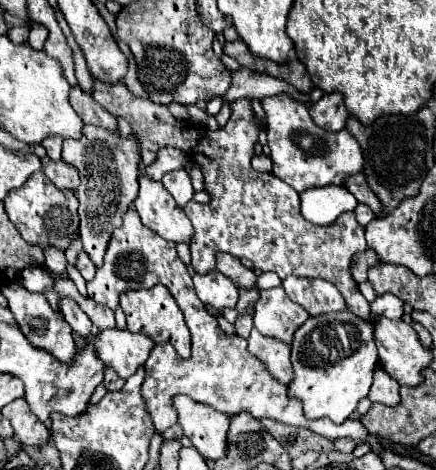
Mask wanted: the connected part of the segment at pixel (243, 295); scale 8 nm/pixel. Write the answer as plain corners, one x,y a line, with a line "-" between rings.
240,288
240,300
238,300
238,306
236,306
238,314
244,314
246,310
250,310
250,306
254,308
256,302
258,302
258,290

